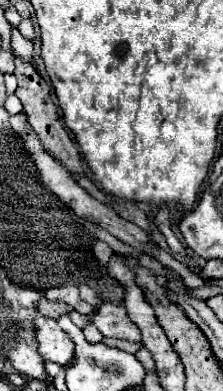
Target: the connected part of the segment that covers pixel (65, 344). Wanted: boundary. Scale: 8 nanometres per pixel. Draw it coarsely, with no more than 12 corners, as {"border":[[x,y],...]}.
{"border":[[36,316],[36,338],[46,360],[68,364],[74,342],[56,320]]}

